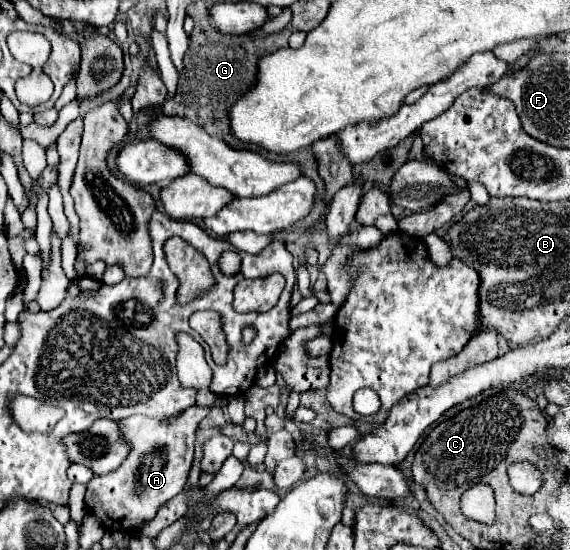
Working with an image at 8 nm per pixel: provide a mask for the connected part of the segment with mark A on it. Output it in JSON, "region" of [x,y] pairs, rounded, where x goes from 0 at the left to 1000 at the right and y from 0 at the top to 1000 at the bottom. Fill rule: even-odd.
{"region":[[[337,738],[305,767],[277,767],[260,756],[228,756],[207,764],[214,789],[232,811],[221,840],[193,862],[161,865],[147,913],[168,942],[186,956],[186,964],[232,964],[249,949],[263,949],[277,924],[288,920],[298,905],[319,895],[333,844],[340,836],[340,796],[347,771],[368,753],[368,742]]]}

